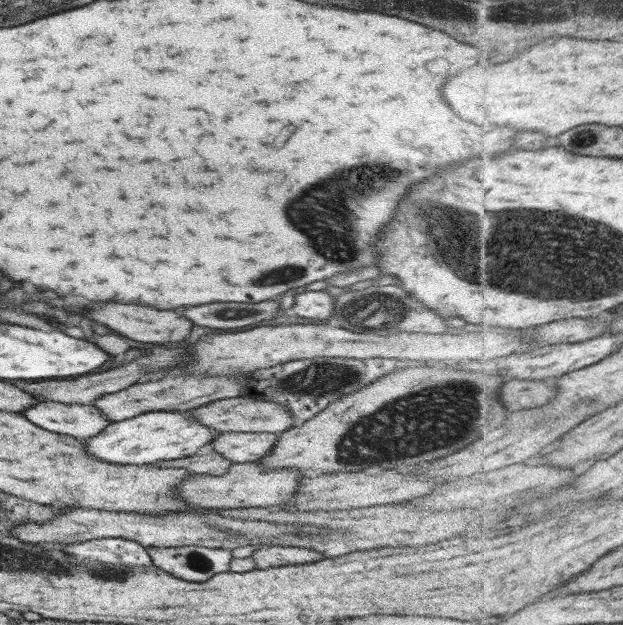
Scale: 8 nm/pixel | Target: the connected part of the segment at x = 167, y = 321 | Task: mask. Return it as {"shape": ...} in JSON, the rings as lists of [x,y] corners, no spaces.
{"shape":[[[107,302],[101,304],[99,308],[93,308],[89,312],[89,316],[93,320],[97,320],[99,324],[107,326],[109,330],[131,338],[135,342],[149,342],[149,344],[165,344],[165,342],[181,342],[189,336],[191,330],[191,322],[177,316],[171,310],[155,310],[149,306],[137,306],[137,304],[117,304],[117,302]]]}

